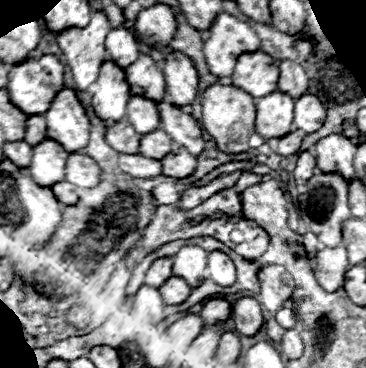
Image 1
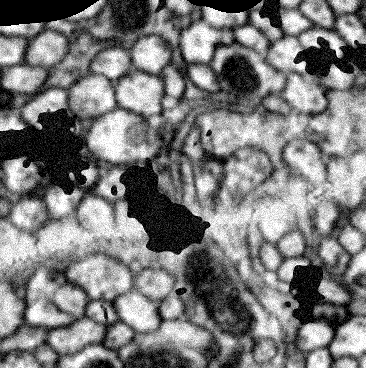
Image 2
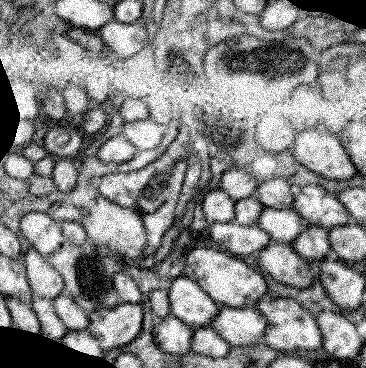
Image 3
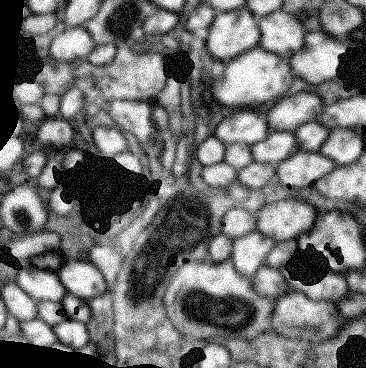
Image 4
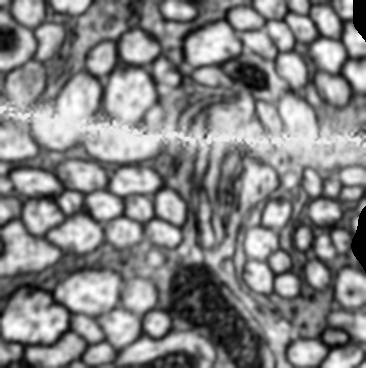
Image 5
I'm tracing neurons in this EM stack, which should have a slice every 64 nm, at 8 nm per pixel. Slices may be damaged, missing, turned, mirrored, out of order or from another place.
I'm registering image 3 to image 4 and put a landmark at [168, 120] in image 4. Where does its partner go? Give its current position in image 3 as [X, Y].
[158, 203]

